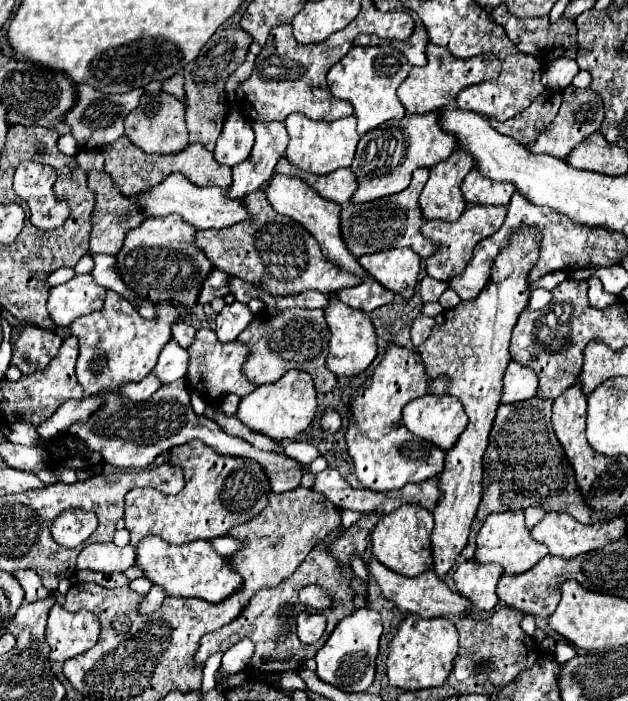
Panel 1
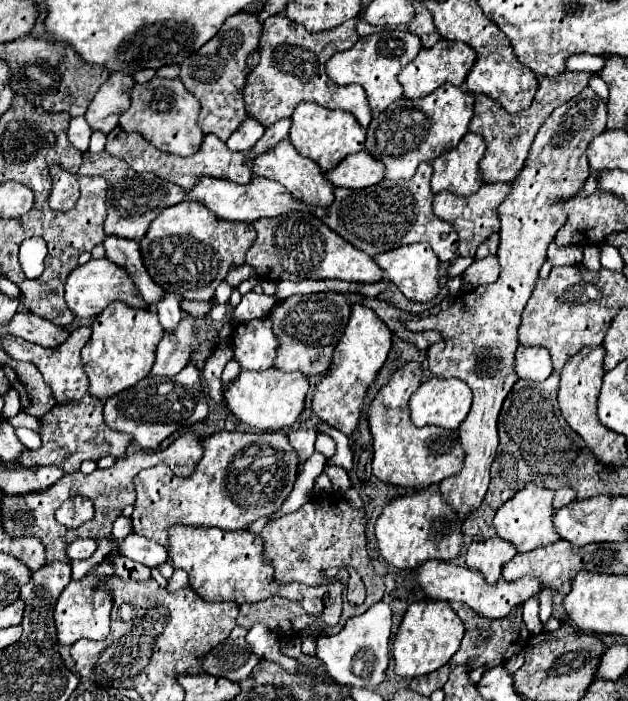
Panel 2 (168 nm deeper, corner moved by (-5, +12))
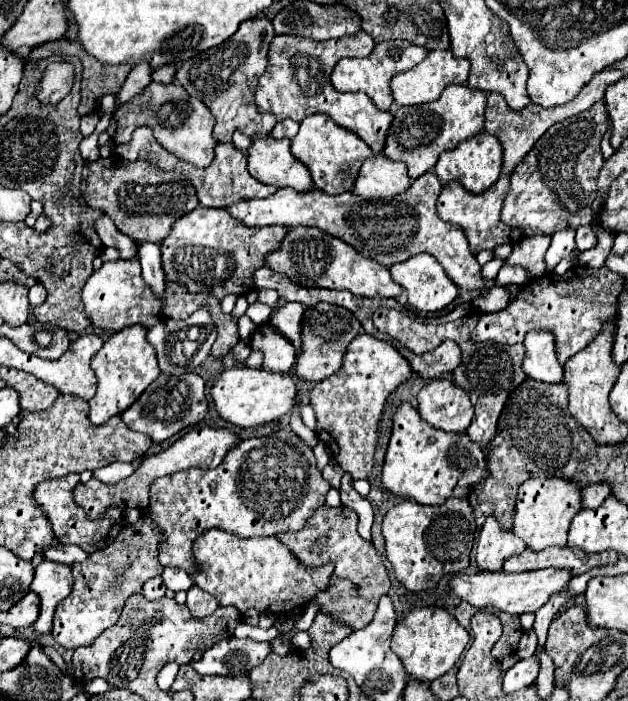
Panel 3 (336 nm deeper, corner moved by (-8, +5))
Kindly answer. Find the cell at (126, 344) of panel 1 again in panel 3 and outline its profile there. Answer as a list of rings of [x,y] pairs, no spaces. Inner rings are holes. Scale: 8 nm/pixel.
[[[136,325],[126,327],[124,331],[118,331],[110,339],[106,339],[104,347],[92,357],[92,369],[98,379],[98,391],[88,401],[88,419],[94,425],[104,425],[110,417],[122,415],[160,375],[156,351],[150,343],[146,343],[146,329]]]

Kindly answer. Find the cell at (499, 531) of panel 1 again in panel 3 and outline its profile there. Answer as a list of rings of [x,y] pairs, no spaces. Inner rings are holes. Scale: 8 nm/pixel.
[[[536,477],[520,485],[516,515],[514,515],[514,533],[524,539],[524,543],[534,549],[546,549],[552,545],[564,547],[566,535],[574,515],[582,509],[582,489],[572,479],[562,477]]]

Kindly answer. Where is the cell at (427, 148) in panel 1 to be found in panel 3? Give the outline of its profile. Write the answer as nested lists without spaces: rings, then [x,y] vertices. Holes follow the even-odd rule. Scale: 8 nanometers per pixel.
[[[448,85],[442,91],[440,99],[432,103],[400,107],[388,131],[384,155],[392,161],[404,161],[408,165],[408,175],[412,179],[418,179],[436,165],[442,151],[456,147],[460,141],[478,135],[484,129],[486,97],[488,93],[470,89],[468,85]]]

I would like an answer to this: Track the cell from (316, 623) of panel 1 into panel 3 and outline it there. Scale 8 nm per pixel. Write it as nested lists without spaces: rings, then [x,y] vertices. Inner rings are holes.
[[[208,529],[200,539],[196,539],[196,565],[200,571],[192,575],[194,583],[208,591],[210,595],[216,595],[220,605],[232,605],[240,613],[246,609],[258,609],[260,613],[288,613],[296,607],[306,605],[310,599],[314,599],[320,591],[326,591],[332,577],[332,565],[320,565],[320,567],[306,567],[302,565],[294,553],[280,543],[278,537],[254,537],[254,539],[242,539],[236,535],[226,533],[224,529]]]

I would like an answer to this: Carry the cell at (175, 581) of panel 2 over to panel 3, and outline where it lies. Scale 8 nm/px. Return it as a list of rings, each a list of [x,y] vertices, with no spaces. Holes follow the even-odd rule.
[[[192,587],[192,591],[188,591],[188,599],[186,599],[186,607],[190,609],[190,613],[196,619],[204,619],[206,615],[210,615],[212,611],[218,609],[218,601],[214,595],[202,591],[200,587]]]

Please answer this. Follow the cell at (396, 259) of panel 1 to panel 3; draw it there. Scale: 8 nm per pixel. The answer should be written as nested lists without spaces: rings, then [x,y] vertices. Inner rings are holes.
[[[428,253],[392,265],[390,273],[406,289],[408,301],[418,311],[442,311],[458,297],[458,287]]]

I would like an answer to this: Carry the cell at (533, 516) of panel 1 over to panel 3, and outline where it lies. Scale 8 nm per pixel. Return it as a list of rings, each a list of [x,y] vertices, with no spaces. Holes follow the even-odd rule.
[[[602,481],[602,483],[594,483],[590,487],[582,489],[584,495],[584,509],[596,509],[608,495],[612,493],[612,485]]]

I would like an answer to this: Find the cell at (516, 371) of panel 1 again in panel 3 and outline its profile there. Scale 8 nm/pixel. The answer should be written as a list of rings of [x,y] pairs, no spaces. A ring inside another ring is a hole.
[[[546,329],[530,331],[524,337],[526,357],[524,357],[524,373],[532,379],[540,379],[544,383],[560,383],[562,365],[556,359],[556,343],[554,335]]]

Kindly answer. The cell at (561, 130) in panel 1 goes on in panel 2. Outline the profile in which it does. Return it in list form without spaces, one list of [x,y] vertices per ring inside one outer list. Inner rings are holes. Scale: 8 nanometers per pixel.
[[[585,88],[581,94],[553,110],[539,128],[525,160],[525,168],[513,180],[511,192],[499,208],[501,242],[497,256],[501,274],[497,282],[459,294],[443,312],[407,322],[409,330],[435,330],[443,336],[441,342],[427,348],[429,370],[439,378],[459,378],[473,392],[473,406],[465,422],[459,426],[465,464],[459,474],[449,476],[439,484],[443,500],[457,512],[461,522],[471,516],[469,512],[483,504],[489,486],[489,468],[499,444],[497,418],[503,400],[517,382],[513,358],[519,346],[517,328],[521,324],[521,312],[539,280],[539,268],[547,258],[547,246],[565,224],[561,204],[565,198],[573,196],[591,174],[585,150],[589,140],[605,130],[605,122],[607,102],[591,88]]]

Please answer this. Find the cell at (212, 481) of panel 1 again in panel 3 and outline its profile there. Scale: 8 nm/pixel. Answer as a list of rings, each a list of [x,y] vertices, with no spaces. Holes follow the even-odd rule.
[[[284,427],[272,431],[270,435],[260,435],[252,439],[240,441],[236,447],[228,451],[224,461],[214,469],[198,469],[192,467],[188,471],[178,471],[174,475],[166,475],[156,479],[150,489],[150,505],[148,515],[162,527],[166,533],[166,541],[160,543],[160,563],[164,567],[178,567],[186,573],[196,573],[198,567],[194,563],[192,545],[200,533],[212,527],[226,529],[228,533],[240,537],[264,537],[278,535],[282,531],[300,531],[306,521],[312,517],[312,511],[326,505],[326,493],[330,491],[330,483],[322,479],[322,473],[316,467],[316,459],[312,449],[300,437]]]

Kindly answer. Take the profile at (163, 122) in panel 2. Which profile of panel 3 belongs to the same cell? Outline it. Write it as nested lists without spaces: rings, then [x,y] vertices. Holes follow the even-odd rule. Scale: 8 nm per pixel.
[[[176,81],[170,85],[150,83],[142,93],[132,97],[126,105],[122,105],[114,113],[108,133],[112,141],[120,145],[120,143],[128,143],[130,135],[140,125],[152,127],[154,137],[162,143],[162,147],[182,161],[188,161],[196,167],[208,167],[214,159],[216,139],[212,135],[212,129],[216,125],[216,119],[200,99],[188,95],[184,87],[180,87]]]

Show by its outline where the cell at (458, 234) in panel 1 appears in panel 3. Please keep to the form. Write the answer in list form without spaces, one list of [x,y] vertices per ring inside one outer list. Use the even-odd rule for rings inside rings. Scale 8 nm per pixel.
[[[500,177],[490,189],[482,191],[482,193],[470,193],[466,191],[458,181],[450,181],[440,197],[438,197],[438,215],[442,221],[448,221],[448,223],[454,223],[454,225],[460,225],[466,233],[466,239],[470,243],[470,251],[476,255],[478,251],[482,249],[496,249],[498,245],[502,243],[514,243],[516,241],[516,231],[514,227],[506,225],[502,219],[500,219],[500,211],[502,211],[502,203],[504,203],[504,197],[510,189],[510,181],[508,177]]]

